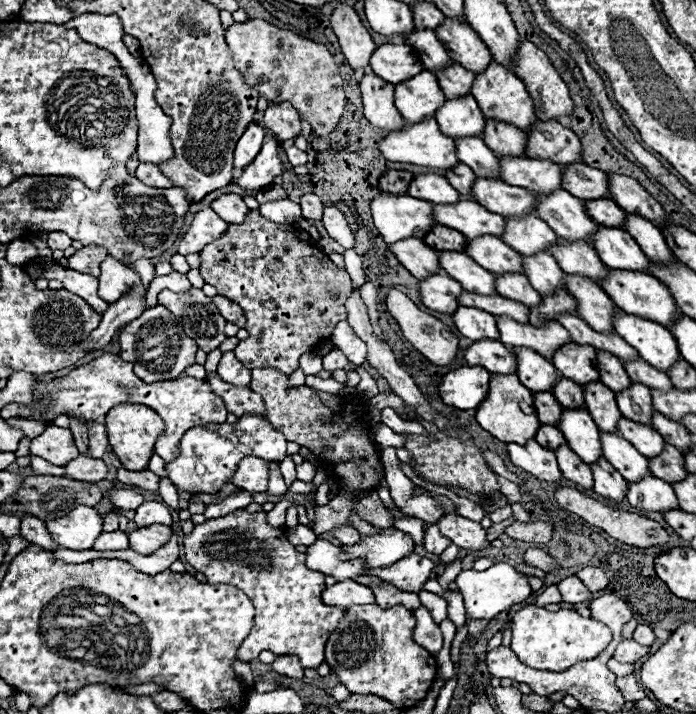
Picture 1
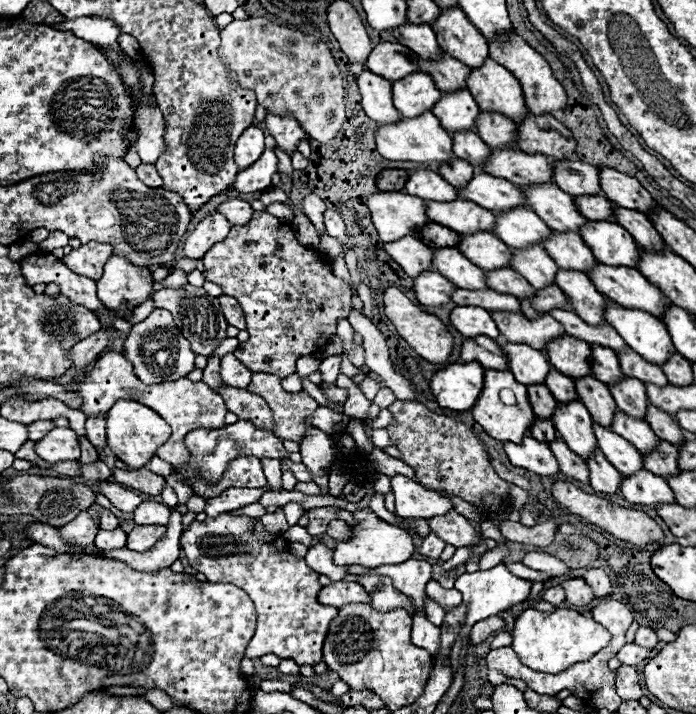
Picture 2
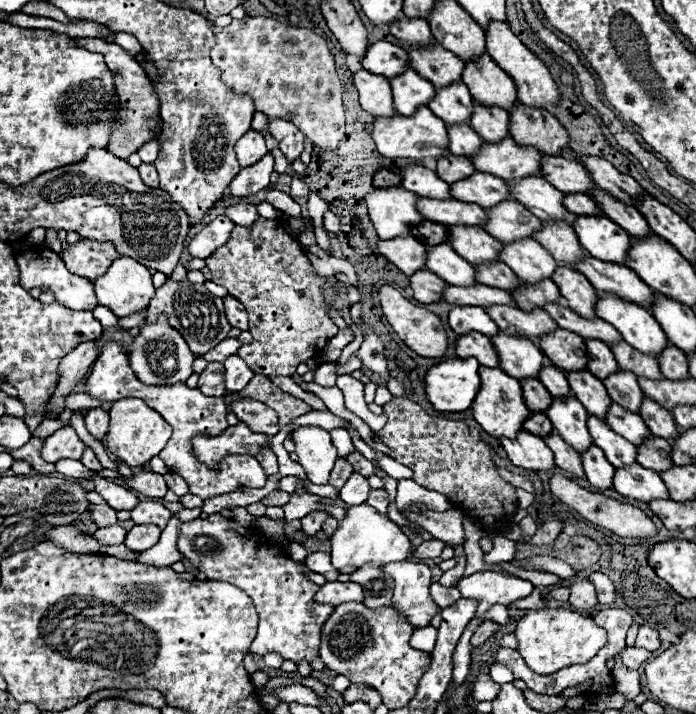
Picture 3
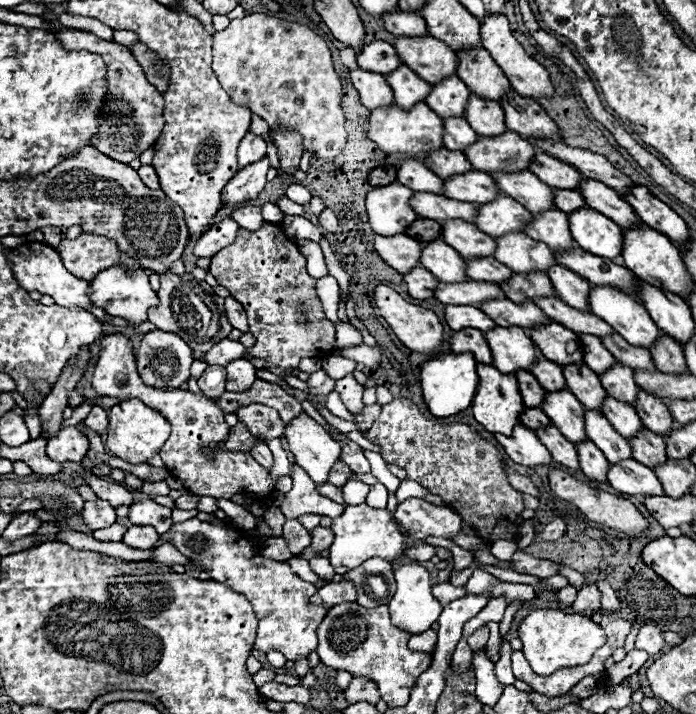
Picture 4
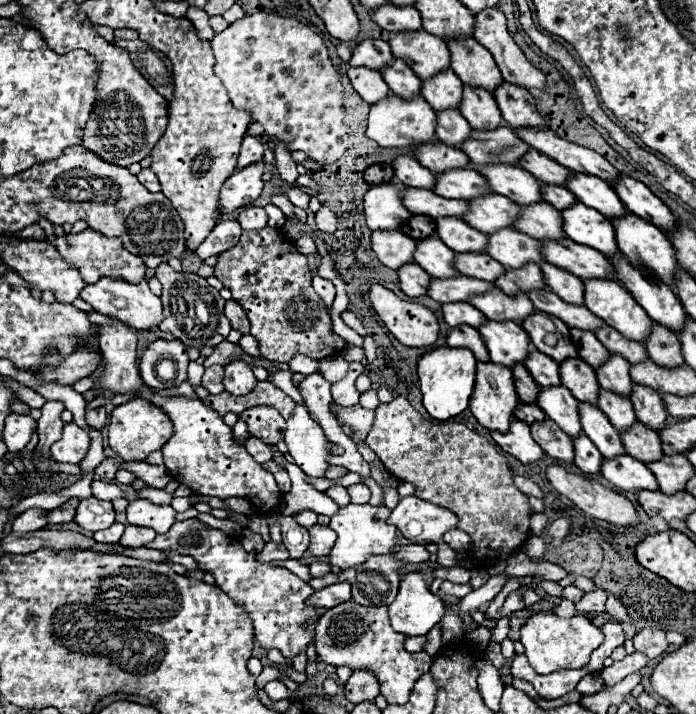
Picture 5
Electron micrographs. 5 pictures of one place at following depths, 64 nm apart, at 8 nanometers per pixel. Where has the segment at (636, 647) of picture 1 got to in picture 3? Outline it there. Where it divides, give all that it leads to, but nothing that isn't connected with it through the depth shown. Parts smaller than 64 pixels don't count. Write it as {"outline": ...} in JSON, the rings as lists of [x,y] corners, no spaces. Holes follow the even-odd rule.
{"outline":[[[634,646],[634,648],[626,648],[624,654],[622,654],[622,662],[624,662],[624,666],[628,666],[630,670],[640,668],[648,658],[650,658],[650,652],[644,650],[644,648],[636,648],[636,646]]]}

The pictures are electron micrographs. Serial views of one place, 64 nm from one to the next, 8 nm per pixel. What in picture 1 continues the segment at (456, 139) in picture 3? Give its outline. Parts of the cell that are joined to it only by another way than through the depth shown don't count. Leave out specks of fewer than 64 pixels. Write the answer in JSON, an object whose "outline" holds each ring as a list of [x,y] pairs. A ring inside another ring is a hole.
{"outline":[[[458,138],[456,140],[458,160],[474,170],[480,178],[498,178],[498,156],[484,146],[482,138]]]}

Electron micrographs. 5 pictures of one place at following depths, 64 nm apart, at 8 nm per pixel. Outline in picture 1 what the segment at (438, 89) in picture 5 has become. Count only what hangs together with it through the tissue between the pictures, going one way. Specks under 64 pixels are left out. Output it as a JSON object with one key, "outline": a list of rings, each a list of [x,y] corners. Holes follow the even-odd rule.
{"outline":[[[464,94],[454,100],[446,100],[434,116],[440,124],[440,130],[450,138],[462,136],[480,136],[484,130],[484,116],[472,94]]]}

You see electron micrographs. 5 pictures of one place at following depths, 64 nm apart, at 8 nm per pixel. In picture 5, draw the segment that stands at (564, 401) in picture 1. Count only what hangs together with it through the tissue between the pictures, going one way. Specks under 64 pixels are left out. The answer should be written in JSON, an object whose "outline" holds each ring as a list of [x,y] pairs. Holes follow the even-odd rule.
{"outline":[[[532,350],[528,358],[524,360],[524,366],[532,374],[532,378],[540,386],[560,386],[560,374],[558,374],[558,362],[548,358],[546,354],[540,354],[538,350]]]}

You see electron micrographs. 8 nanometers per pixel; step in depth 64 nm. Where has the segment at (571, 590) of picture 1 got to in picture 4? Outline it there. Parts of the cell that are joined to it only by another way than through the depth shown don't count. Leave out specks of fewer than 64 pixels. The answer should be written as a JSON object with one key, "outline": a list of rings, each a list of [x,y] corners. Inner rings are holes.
{"outline":[[[588,584],[584,588],[578,590],[578,598],[574,600],[572,608],[576,612],[582,612],[582,610],[600,610],[602,604],[600,604],[600,590],[596,588],[596,584]]]}

